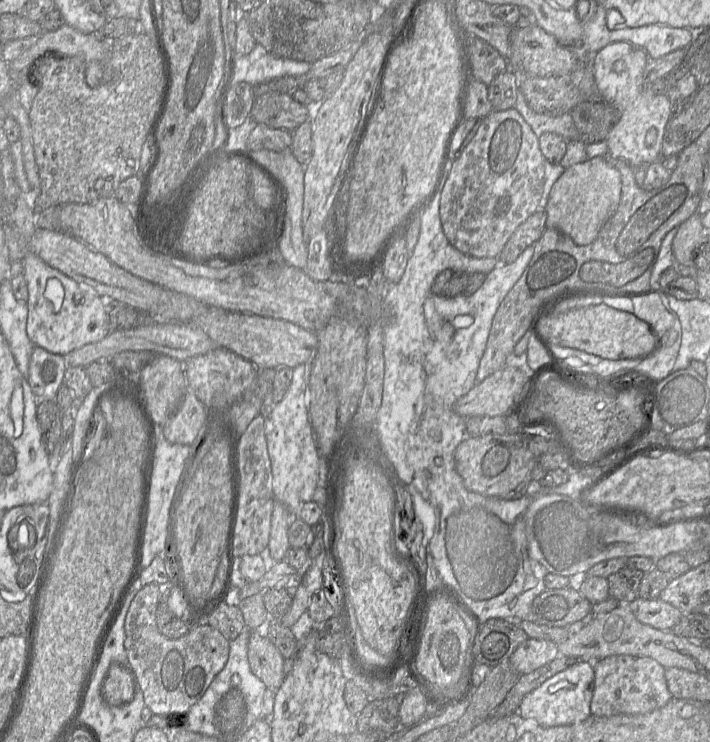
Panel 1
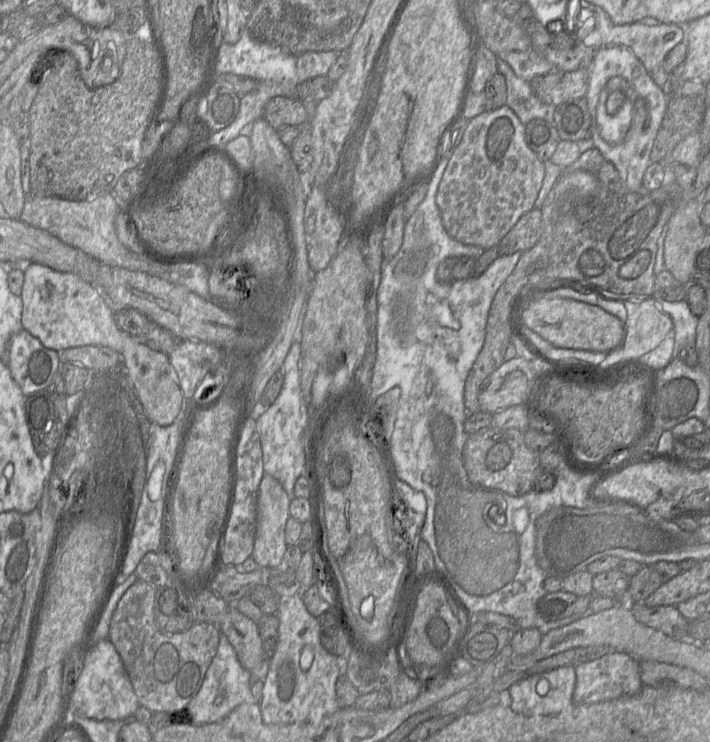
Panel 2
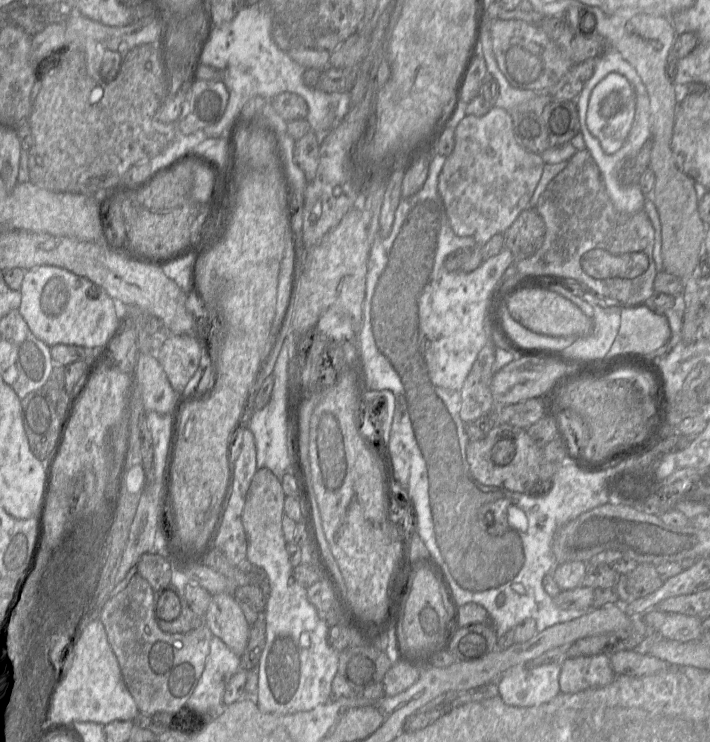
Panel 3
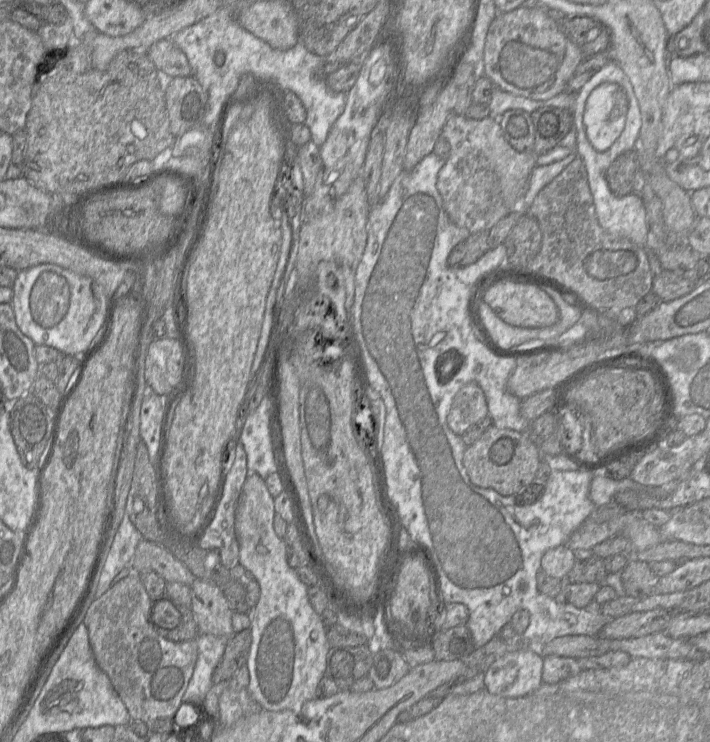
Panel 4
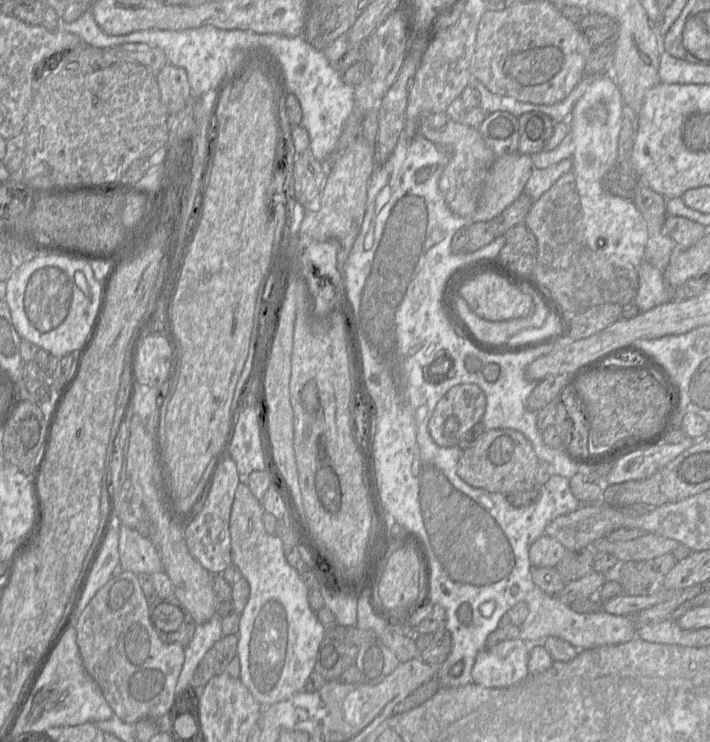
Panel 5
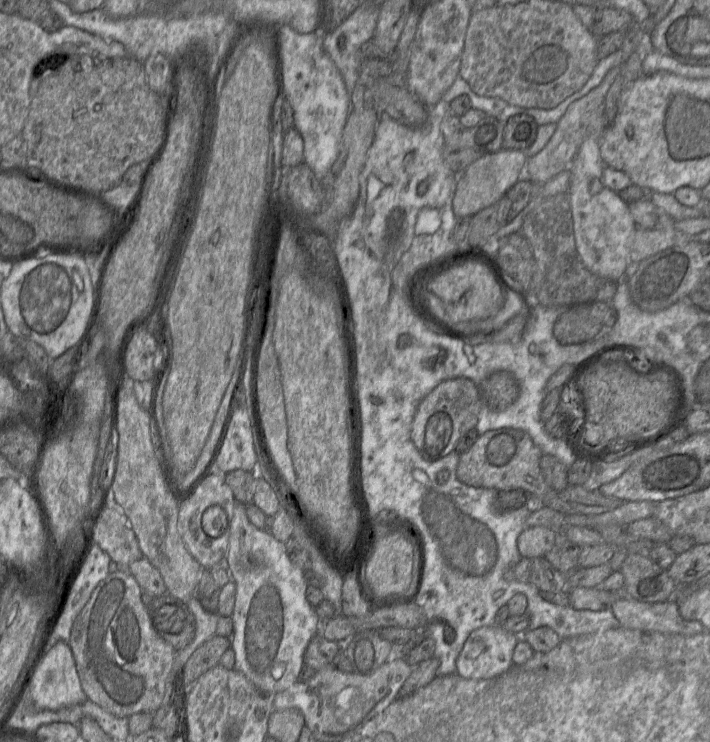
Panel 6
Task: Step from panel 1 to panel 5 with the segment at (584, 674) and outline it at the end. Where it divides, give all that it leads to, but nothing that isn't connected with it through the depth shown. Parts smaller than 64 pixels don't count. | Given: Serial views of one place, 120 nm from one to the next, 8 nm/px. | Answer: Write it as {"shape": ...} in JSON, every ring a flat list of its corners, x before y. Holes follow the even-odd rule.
{"shape":[[517,638,485,647,476,656,473,683,487,688,508,688,527,679,530,643]]}

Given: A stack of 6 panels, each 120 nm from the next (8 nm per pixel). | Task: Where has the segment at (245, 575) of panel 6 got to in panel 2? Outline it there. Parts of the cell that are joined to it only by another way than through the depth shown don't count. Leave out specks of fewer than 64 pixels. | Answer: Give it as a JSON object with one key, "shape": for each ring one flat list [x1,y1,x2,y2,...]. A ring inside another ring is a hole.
{"shape":[[264,474,258,492,256,506,256,534,252,558,259,567,276,568,283,565,283,558,287,549,285,529,290,517,289,506,291,498,282,484,273,476],[301,594,281,595,276,615,279,619,278,642,269,659,262,697,258,703,263,721,268,725,319,724,325,717,341,709,336,698,336,681,340,676,338,657,322,645,320,620,308,612]]}

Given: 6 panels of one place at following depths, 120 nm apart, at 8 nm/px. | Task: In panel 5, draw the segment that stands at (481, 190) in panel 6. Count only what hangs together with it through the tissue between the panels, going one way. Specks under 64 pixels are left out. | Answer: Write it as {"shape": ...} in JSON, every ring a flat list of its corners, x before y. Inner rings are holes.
{"shape":[[515,153,496,158,483,183,473,222,492,221,523,193,532,174,529,155]]}

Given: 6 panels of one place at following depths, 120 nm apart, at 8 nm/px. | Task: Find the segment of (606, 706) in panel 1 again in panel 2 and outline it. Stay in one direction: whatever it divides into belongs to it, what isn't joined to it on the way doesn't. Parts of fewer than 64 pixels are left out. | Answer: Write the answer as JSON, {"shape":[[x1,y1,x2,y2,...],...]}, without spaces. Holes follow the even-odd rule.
{"shape":[[611,652,596,660,575,666,576,683,573,701,576,704,594,704,633,696,644,686,640,662,625,652]]}

